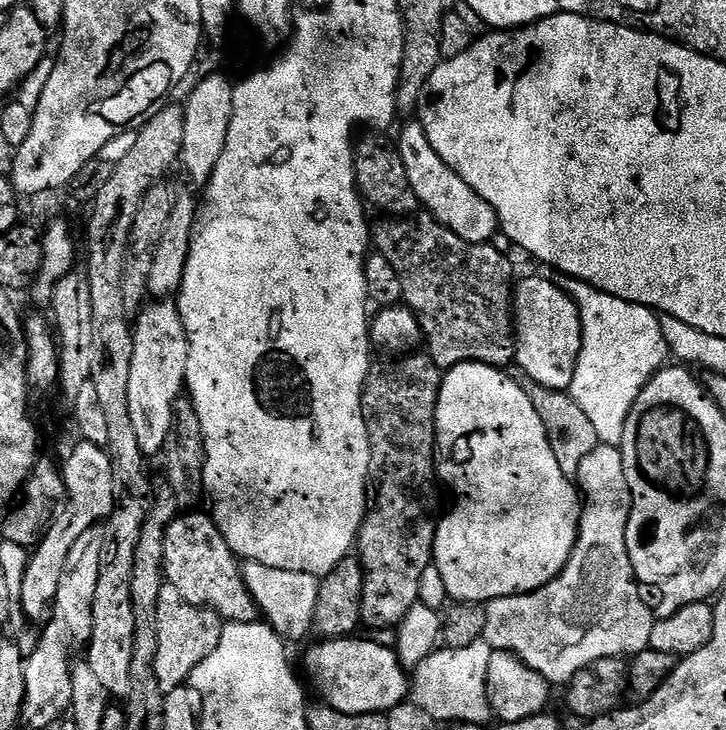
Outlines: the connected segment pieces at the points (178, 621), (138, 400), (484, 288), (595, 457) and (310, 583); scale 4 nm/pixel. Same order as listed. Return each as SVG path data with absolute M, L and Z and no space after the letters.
M165 583L162 594L158 594L158 658L156 659L156 673L160 679L160 686L165 690L187 685L191 681L194 670L214 650L218 650L225 621L214 610L194 606L194 602L186 602L179 590Z
M172 302L152 303L156 304L144 308L134 324L134 358L129 386L131 425L145 458L159 457L163 453L176 413L176 401L181 399L186 388L190 358L188 331L179 307Z
M413 214L410 216L406 216L403 218L384 218L384 221L380 224L380 229L375 229L374 232L374 248L379 255L386 257L389 259L390 264L394 266L394 270L398 270L398 278L402 278L402 290L404 291L403 303L407 305L407 307L411 308L412 312L418 318L420 322L420 328L424 331L424 344L426 345L427 355L432 357L432 361L440 367L441 370L447 370L449 368L453 368L454 366L458 366L459 364L493 364L495 368L499 368L501 370L507 369L509 365L513 363L516 359L516 326L514 323L514 279L512 280L512 264L507 260L506 257L503 256L502 253L499 252L495 247L497 246L495 243L489 242L487 244L471 244L470 242L466 242L462 238L458 238L458 234L454 234L454 230L450 230L443 224L442 222L436 220L435 216L431 214L423 214L424 216L420 216L421 214Z
M601 444L597 446L590 454L586 454L586 458L582 461L580 467L580 475L578 477L578 488L582 493L582 511L580 513L580 536L576 539L574 550L570 554L570 558L566 562L566 566L560 573L551 580L546 586L542 586L533 592L521 592L519 596L503 596L497 600L487 601L486 604L486 630L484 631L484 639L493 650L498 652L512 652L526 666L530 666L538 674L542 674L542 678L547 680L549 685L560 686L567 685L569 680L574 678L574 674L578 674L582 670L586 670L594 662L598 662L602 658L614 658L615 656L631 658L644 652L650 642L650 634L654 623L654 612L644 601L645 593L642 591L642 585L634 574L634 566L630 562L630 550L627 549L627 530L628 530L628 510L630 507L628 496L628 483L626 482L626 470L622 466L622 454L619 447L615 444Z
M248 562L242 568L244 581L250 590L263 619L285 641L300 640L307 632L313 631L312 619L318 606L320 580L310 574L278 570L270 566Z

